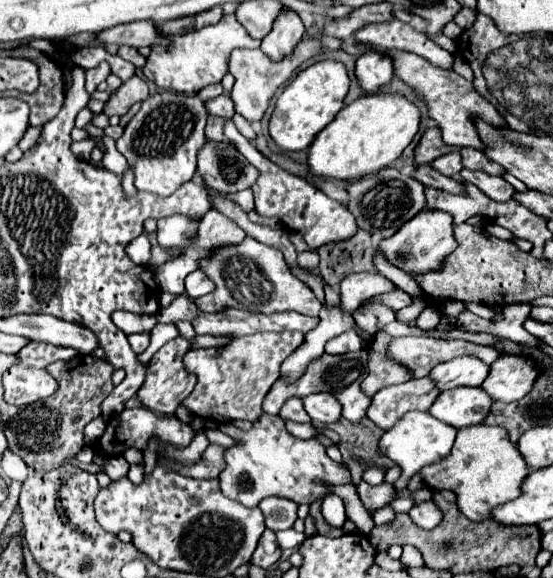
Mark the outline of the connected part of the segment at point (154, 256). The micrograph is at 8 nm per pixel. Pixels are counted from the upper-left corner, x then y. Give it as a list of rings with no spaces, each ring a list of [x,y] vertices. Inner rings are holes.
[[[145,233],[145,235],[147,235],[149,241],[151,241],[151,261],[149,261],[149,265],[151,265],[151,269],[157,269],[161,263],[169,261],[171,257],[167,255],[165,249],[159,247],[159,243],[157,243],[157,239],[155,239],[155,237],[157,237],[155,233],[153,233],[153,235],[151,235],[151,233]]]

